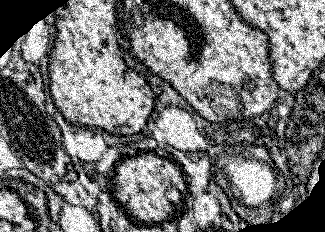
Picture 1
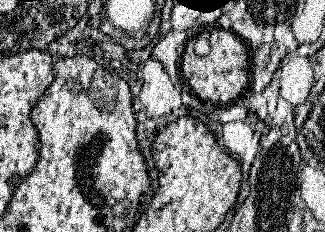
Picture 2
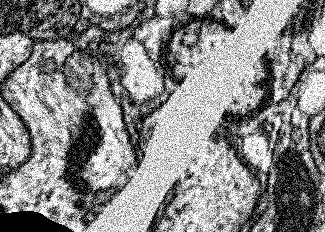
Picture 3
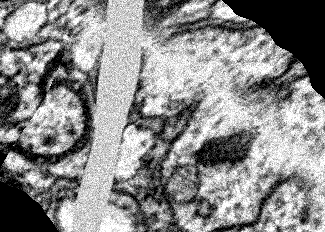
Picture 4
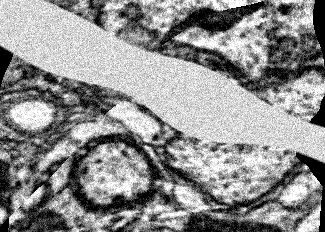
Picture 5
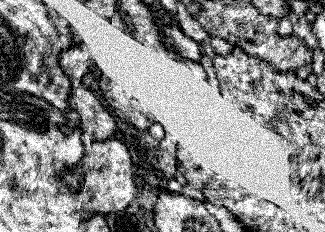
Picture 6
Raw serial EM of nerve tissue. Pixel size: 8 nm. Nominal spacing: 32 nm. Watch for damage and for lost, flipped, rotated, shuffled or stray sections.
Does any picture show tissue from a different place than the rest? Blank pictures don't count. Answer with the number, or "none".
6

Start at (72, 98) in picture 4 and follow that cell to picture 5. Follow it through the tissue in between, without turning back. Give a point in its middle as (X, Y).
(116, 171)

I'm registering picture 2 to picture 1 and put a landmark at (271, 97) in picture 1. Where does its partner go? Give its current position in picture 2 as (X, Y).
(64, 63)

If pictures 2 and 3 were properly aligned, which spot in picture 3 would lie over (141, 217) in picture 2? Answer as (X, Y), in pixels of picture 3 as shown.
(155, 228)

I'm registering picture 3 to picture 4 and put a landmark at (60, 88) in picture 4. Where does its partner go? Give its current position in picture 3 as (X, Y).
(254, 104)

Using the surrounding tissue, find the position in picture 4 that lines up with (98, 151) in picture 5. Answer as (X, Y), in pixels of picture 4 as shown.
(50, 150)

